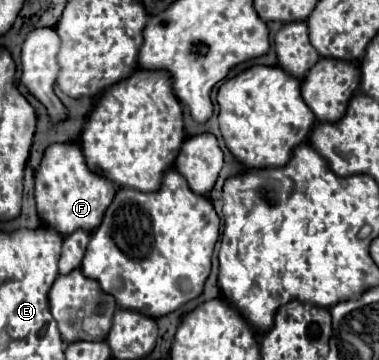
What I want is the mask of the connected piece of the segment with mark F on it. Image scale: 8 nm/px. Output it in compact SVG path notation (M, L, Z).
M75 143L47 147L41 165L35 171L35 207L39 219L47 227L57 227L63 237L79 229L93 233L101 225L101 219L115 193L117 185L113 181L99 177L87 169L85 157Z

